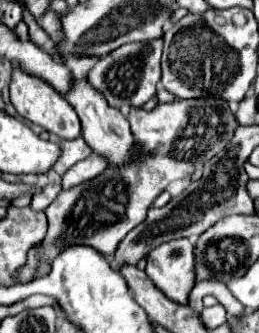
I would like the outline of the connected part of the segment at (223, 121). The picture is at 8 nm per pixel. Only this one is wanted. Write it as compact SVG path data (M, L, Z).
M214 97L160 103L154 111L130 109L128 121L130 127L134 127L132 133L136 142L148 149L148 157L144 157L144 161L132 160L120 168L108 167L96 179L64 189L46 209L48 233L42 243L44 247L28 255L28 263L18 273L20 283L32 281L32 273L40 259L54 261L68 245L90 245L102 255L114 253L126 233L144 221L148 207L168 183L192 175L198 161L210 159L222 151L238 127L228 103Z

